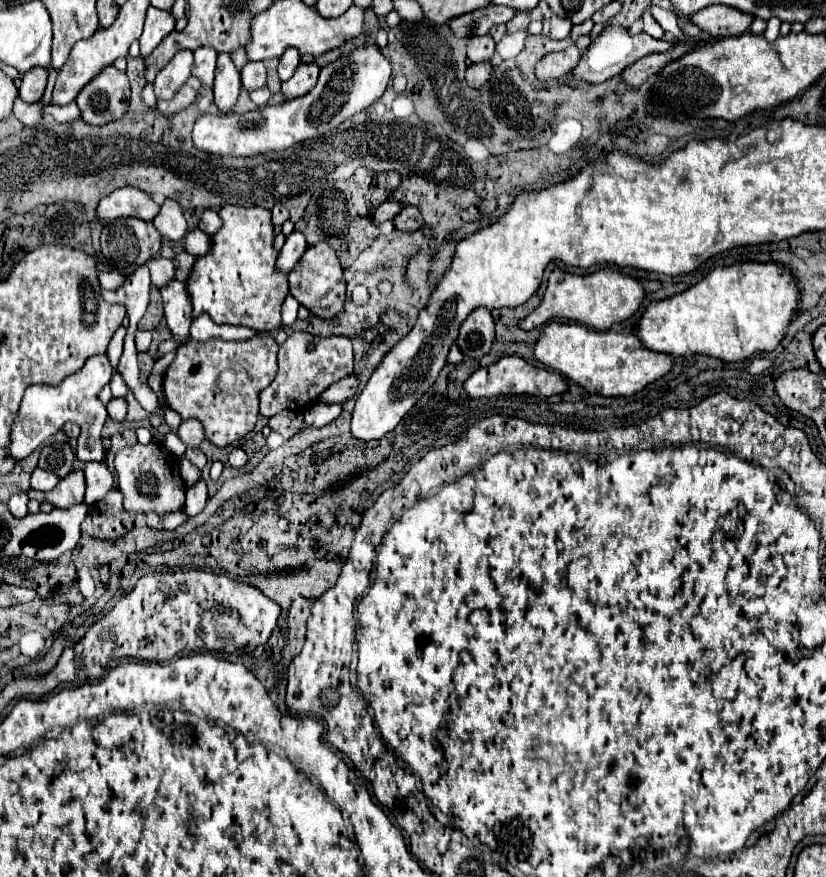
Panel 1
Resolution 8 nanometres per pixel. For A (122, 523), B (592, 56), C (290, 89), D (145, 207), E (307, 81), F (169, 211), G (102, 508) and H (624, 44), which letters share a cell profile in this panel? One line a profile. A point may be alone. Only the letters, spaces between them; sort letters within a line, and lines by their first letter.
A G
B H
C E
D
F

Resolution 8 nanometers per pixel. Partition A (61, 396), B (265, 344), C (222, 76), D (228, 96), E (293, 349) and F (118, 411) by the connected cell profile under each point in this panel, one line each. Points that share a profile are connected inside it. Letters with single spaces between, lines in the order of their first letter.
A
B
C D
E
F

